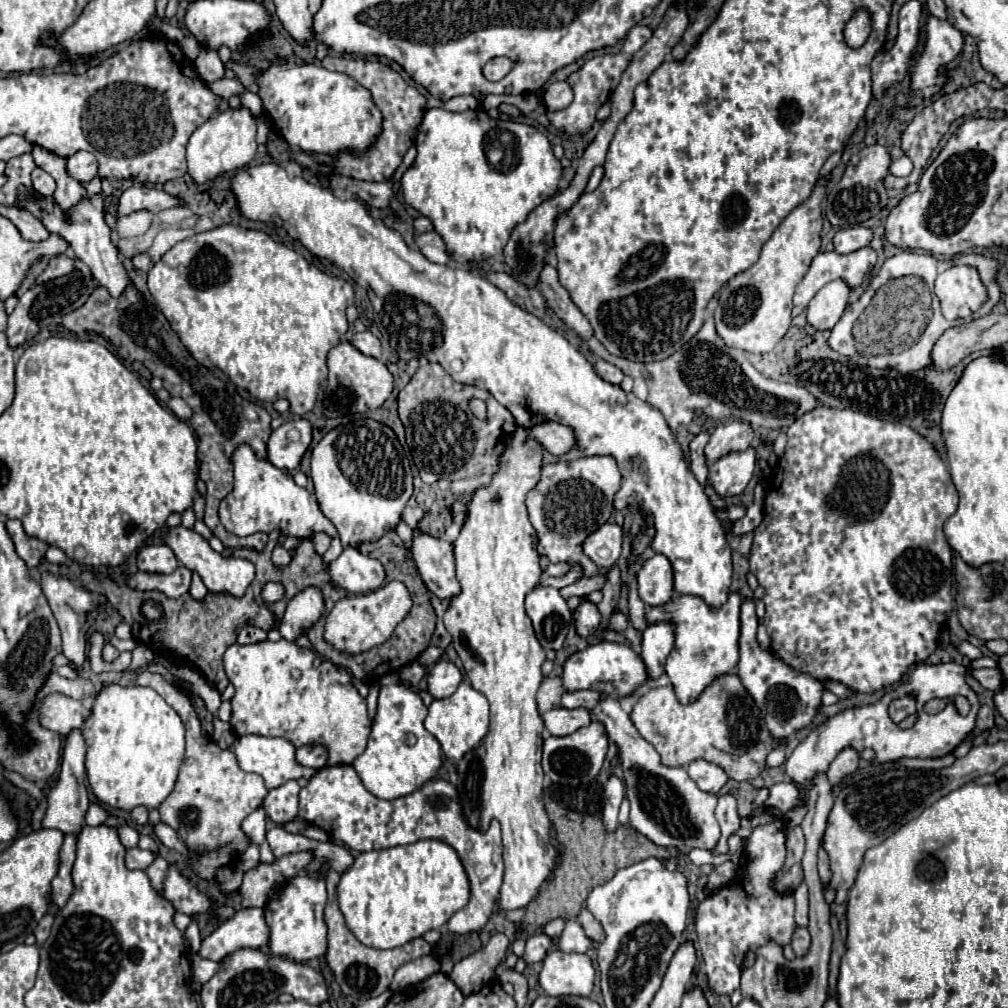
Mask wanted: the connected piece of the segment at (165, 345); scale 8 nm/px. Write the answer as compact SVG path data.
M129 284L119 298L113 298L107 292L107 288L99 286L91 294L91 298L85 302L85 306L81 306L77 312L79 312L77 326L81 330L93 330L93 332L109 338L117 346L117 352L123 360L129 358L131 362L135 362L135 360L143 362L151 370L153 376L163 380L163 388L169 390L171 396L183 398L193 408L193 418L189 422L191 422L191 428L195 430L197 440L199 440L197 456L203 462L201 470L199 470L199 478L207 484L207 506L205 506L203 522L209 526L213 536L217 536L225 544L225 548L263 550L267 544L265 532L251 534L249 538L239 538L235 534L229 534L219 522L217 508L219 508L219 502L225 498L225 494L229 494L229 490L233 488L231 456L235 454L237 446L249 444L253 448L253 452L257 454L257 458L261 458L261 460L267 458L271 416L263 408L257 408L259 418L245 420L245 416L243 416L245 402L239 400L237 390L233 388L233 382L227 382L227 378L225 376L221 378L221 374L217 374L217 372L197 366L197 360L193 360L189 356L189 352L183 348L177 332L169 326L169 322L165 320L161 310L157 310L155 304L147 302L143 298L143 294L135 288L135 284Z

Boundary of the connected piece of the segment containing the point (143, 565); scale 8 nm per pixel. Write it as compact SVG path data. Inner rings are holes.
M145 542L137 552L137 568L151 574L169 574L179 566L173 550L165 544Z

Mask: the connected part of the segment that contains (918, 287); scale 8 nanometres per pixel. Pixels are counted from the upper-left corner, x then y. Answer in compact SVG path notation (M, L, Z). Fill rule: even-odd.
M905 250L893 258L887 258L877 276L869 282L863 296L845 310L843 318L831 330L827 344L831 350L845 354L857 364L869 368L897 368L901 372L913 372L929 366L929 354L935 340L953 326L953 322L945 320L939 308L939 300L933 292L935 278L955 264L977 266L989 296L993 296L993 306L1001 300L1001 286L997 282L999 262L995 258L987 258L983 254L955 256L953 260L939 260L933 254L919 254ZM873 304L873 308L867 308ZM927 304L929 304L929 326L927 326ZM925 328L925 334L921 334Z

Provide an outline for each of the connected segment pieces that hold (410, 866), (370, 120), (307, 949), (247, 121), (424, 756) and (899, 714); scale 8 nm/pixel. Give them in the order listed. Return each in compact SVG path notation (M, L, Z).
M419 840L407 846L361 852L355 858L353 866L341 876L337 894L339 894L339 910L347 922L347 928L357 936L359 942L381 950L405 946L413 938L419 938L429 930L441 928L457 910L467 906L471 896L467 872L455 848L451 848L443 840Z
M275 58L269 68L255 78L263 110L279 134L295 148L319 154L337 154L339 150L361 152L381 130L381 112L373 106L371 94L353 82L347 74L331 72L315 64L297 64Z
M323 864L317 878L295 876L279 892L275 900L265 906L265 920L269 924L269 950L275 956L285 956L295 962L307 962L311 958L321 958L327 950L327 926L323 922L323 908L327 902L327 878L329 866Z
M245 108L227 110L203 122L187 142L187 166L193 182L205 184L215 180L217 176L245 168L257 154L255 132L257 132L255 118Z
M389 674L379 680L377 714L365 752L353 762L363 786L383 800L395 800L419 790L427 780L435 778L443 758L441 746L423 726L427 706L421 696L401 682L399 674Z
M911 696L897 698L889 704L889 716L893 718L893 722L901 722L911 714L915 714L915 700Z

